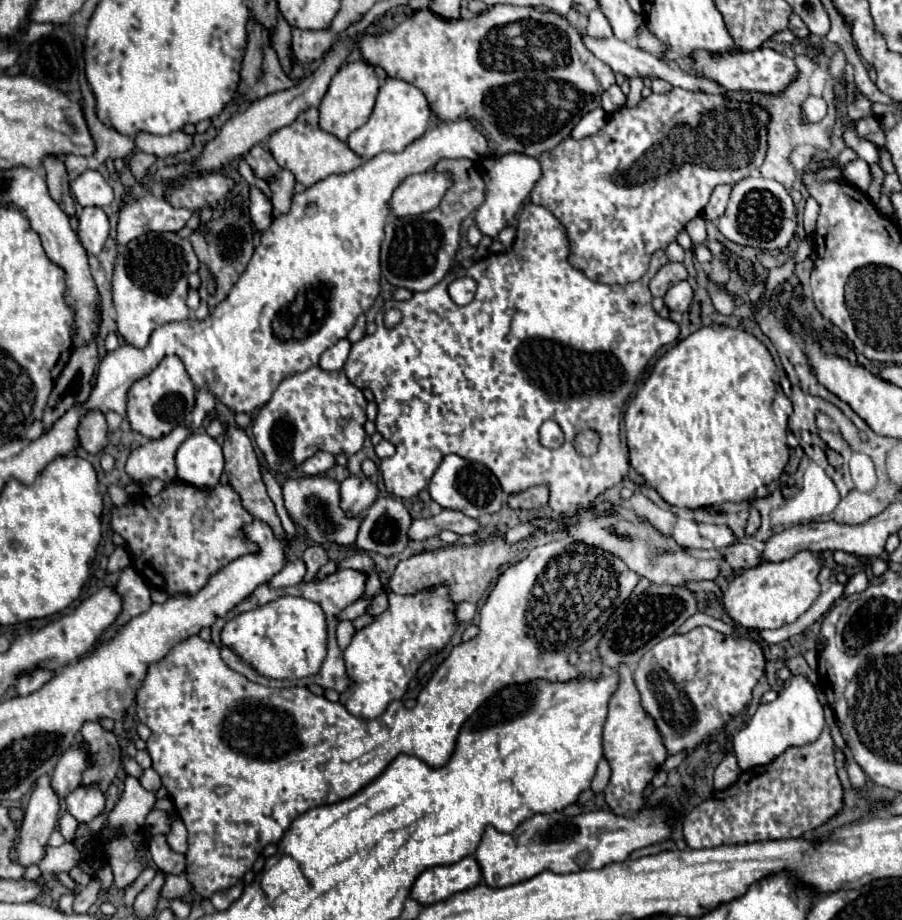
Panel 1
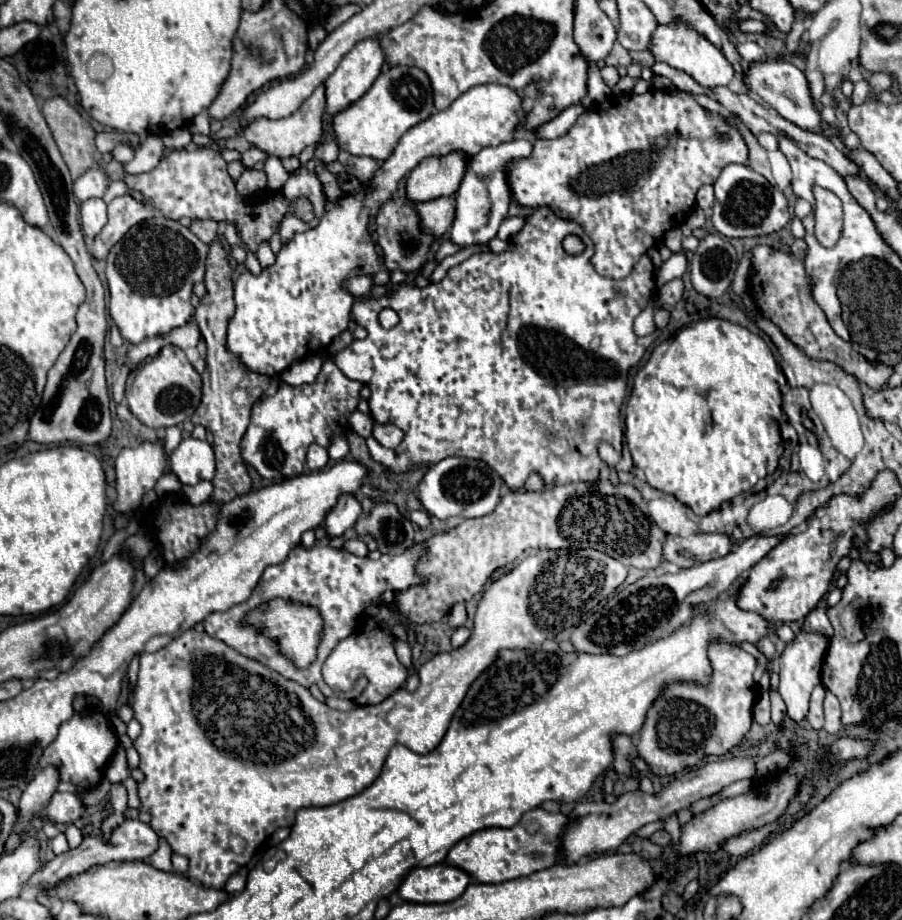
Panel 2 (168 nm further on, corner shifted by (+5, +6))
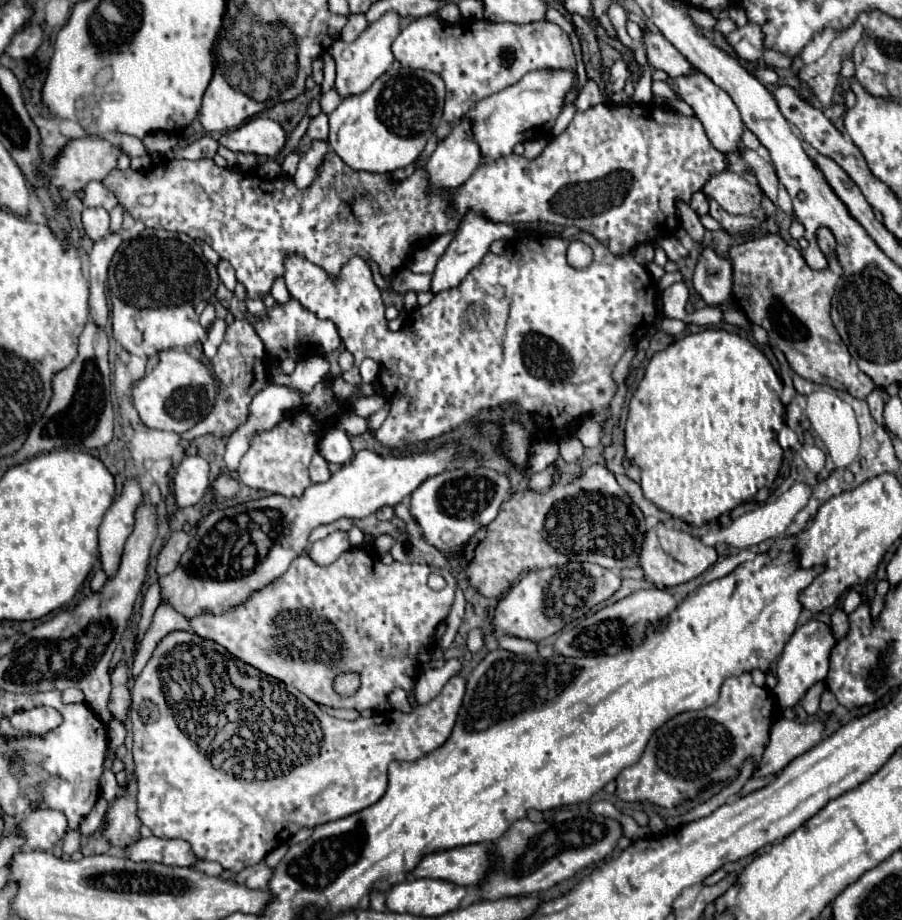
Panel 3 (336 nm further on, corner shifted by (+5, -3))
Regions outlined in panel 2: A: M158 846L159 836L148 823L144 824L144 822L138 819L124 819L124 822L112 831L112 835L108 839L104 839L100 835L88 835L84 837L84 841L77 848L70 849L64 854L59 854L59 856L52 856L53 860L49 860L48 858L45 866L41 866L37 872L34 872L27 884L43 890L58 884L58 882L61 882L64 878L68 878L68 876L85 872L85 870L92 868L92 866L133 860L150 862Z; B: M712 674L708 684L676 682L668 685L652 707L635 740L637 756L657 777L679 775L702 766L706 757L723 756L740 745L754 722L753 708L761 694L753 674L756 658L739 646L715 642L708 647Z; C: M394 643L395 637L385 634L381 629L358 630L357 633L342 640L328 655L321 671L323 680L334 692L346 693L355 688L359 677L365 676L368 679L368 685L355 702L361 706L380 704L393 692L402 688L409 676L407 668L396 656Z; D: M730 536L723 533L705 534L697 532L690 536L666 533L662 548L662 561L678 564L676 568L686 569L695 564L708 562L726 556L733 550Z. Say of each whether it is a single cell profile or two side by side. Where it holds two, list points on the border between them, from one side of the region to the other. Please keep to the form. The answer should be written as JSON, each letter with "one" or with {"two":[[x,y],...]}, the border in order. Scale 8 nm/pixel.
{"A":"one","B":"one","C":"one","D":"one"}

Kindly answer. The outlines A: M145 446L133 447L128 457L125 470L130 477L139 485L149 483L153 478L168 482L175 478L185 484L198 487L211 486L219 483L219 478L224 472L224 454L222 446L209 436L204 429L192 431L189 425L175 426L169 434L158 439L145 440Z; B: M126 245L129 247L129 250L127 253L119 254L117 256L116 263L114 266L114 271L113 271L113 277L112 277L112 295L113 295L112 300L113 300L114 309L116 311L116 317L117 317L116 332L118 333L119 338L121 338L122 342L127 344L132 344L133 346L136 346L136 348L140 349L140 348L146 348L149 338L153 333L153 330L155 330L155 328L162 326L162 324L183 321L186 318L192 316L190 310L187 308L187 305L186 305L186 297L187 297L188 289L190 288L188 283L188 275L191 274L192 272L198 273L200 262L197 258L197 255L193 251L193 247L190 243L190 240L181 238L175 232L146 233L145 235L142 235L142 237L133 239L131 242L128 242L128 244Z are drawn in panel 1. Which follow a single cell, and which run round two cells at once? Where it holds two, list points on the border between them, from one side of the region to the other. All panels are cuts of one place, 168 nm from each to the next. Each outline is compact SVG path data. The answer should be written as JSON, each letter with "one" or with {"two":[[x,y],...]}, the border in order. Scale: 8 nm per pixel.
{"A":{"two":[[192,431],[175,452],[176,477]]},"B":"one"}

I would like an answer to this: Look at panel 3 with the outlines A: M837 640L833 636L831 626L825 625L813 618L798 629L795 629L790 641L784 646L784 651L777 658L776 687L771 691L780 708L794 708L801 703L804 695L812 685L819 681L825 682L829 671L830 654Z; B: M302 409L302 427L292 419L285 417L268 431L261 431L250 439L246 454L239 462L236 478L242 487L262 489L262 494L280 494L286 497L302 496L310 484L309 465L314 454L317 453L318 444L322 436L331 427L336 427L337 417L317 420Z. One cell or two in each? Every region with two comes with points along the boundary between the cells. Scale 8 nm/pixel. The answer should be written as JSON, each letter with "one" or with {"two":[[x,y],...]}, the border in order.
{"A":"one","B":"one"}

